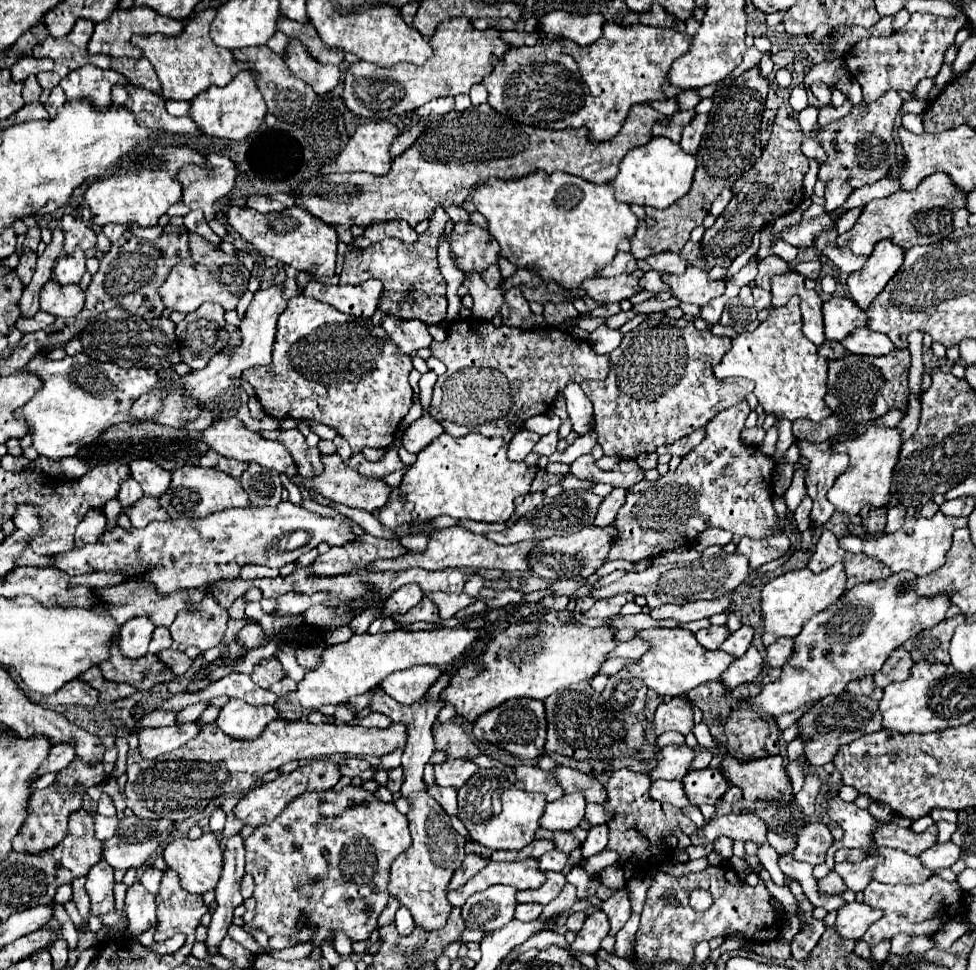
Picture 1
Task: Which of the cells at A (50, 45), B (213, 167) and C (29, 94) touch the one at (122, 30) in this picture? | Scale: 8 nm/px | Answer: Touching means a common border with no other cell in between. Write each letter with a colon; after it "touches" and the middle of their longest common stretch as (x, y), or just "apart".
A: touches (95, 53)
B: apart
C: apart

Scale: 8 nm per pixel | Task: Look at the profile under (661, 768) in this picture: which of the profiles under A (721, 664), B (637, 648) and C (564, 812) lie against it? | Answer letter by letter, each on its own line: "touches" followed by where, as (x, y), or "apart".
A: apart
B: apart
C: apart

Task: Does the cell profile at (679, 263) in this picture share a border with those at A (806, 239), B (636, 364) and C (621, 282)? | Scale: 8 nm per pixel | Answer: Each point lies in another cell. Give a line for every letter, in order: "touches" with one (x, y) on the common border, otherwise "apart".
A: apart
B: apart
C: apart

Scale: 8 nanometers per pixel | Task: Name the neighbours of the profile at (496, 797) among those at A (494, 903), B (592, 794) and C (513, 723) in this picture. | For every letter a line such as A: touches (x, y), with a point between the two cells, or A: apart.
A: apart
B: apart
C: apart

